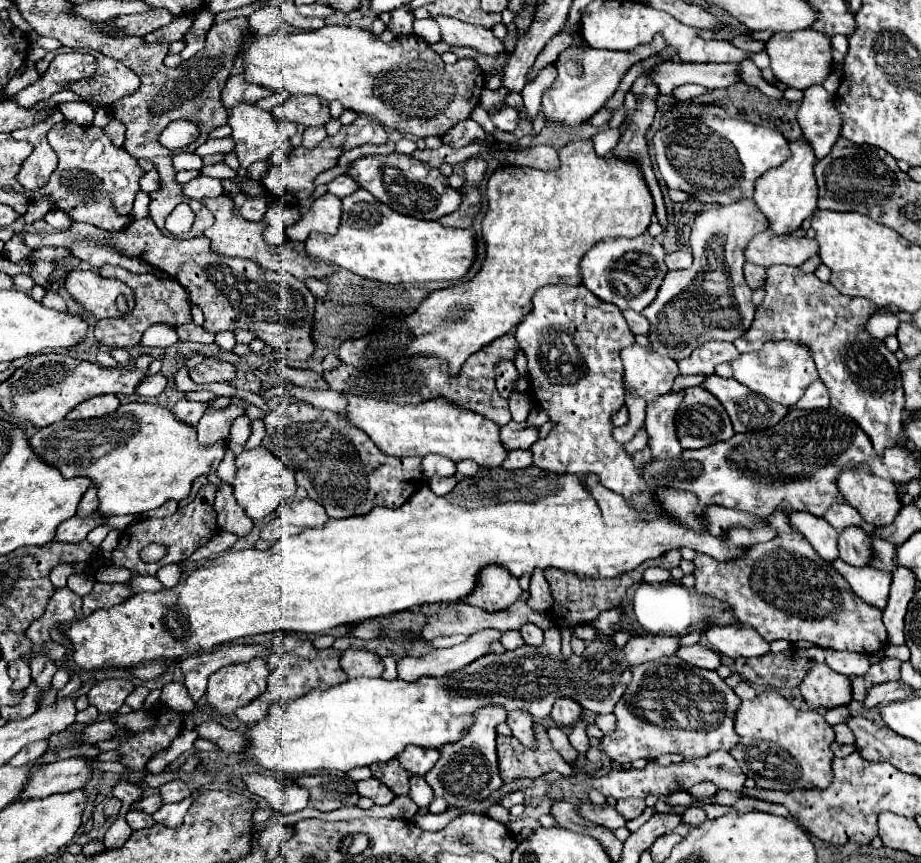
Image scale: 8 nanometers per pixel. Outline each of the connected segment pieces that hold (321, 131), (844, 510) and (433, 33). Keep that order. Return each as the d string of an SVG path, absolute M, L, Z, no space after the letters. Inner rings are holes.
M324 127L306 129L306 131L304 131L304 141L302 141L302 145L304 145L304 147L316 147L324 137L326 137L326 129L324 129Z
M840 503L840 505L832 505L826 513L824 513L824 519L840 533L844 527L852 527L852 525L860 525L862 523L862 517L860 513L850 507L848 503Z
M431 18L415 19L414 33L428 44L434 44L441 40L440 28Z

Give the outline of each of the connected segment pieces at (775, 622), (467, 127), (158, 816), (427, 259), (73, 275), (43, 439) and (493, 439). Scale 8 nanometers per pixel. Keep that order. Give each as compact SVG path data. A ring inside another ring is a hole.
M782 511L770 515L778 537L768 543L752 545L746 557L716 561L696 553L694 577L696 591L728 603L740 623L754 627L768 643L776 639L810 641L824 649L872 655L888 645L882 611L864 603L846 583L846 579L790 527Z
M464 119L460 123L456 123L452 127L452 131L448 131L448 135L444 135L444 143L448 143L450 147L464 147L470 143L484 143L486 133L482 129L482 125L478 125L474 119Z
M184 799L184 801L180 801L180 803L162 805L152 817L154 817L156 823L162 823L162 825L166 825L166 827L176 829L176 827L182 825L182 819L184 819L184 815L186 815L186 811L188 811L190 805L192 805L192 799Z
M364 189L342 199L342 225L336 235L316 235L304 243L306 253L324 263L344 267L380 283L458 281L476 259L476 231L444 227L438 221L420 221L398 215Z
M70 271L64 285L66 291L98 319L122 315L116 307L118 295L126 297L128 313L134 309L134 291L118 279L104 279L94 271Z
M126 403L120 405L112 415L96 419L56 421L40 429L34 437L30 437L30 445L48 465L60 469L64 477L82 475L92 479L92 483L98 485L98 511L102 515L140 515L144 511L164 505L168 499L182 501L190 495L194 479L198 479L200 475L214 473L226 453L226 441L214 445L200 445L196 439L196 427L178 421L172 411L150 403Z
M358 395L344 397L348 399L348 411L342 417L360 427L376 443L376 447L388 455L426 457L430 453L438 453L454 463L472 459L480 467L498 467L508 453L500 443L500 425L474 411L452 405L448 399L438 397L418 405L398 405Z

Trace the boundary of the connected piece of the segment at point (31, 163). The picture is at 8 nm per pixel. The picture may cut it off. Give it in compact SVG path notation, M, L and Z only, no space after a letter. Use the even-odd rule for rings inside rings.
M54 111L50 119L38 125L12 131L14 139L22 139L34 145L34 153L22 163L20 177L18 177L19 183L26 190L36 191L42 188L48 182L52 171L56 169L56 153L48 145L46 135L56 123L62 123L62 121L64 121L64 115L60 111Z

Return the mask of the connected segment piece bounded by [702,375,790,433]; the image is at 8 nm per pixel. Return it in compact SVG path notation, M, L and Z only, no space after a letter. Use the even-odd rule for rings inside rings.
M710 375L702 387L720 399L732 419L736 433L768 429L780 423L780 419L784 419L784 415L790 411L780 403L764 399L764 395L756 395L756 391L748 391L748 387L736 379Z

